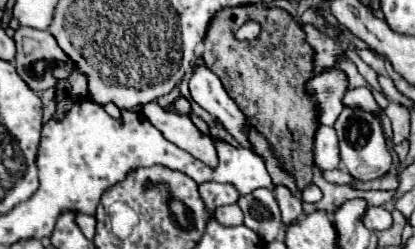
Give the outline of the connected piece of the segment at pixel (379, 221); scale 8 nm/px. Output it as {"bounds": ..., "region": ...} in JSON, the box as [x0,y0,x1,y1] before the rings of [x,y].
{"bounds":[364,208,393,230],"region":[[[383,208],[383,210],[368,210],[366,218],[364,218],[364,226],[368,230],[386,230],[392,225],[393,219],[391,213]]]}

